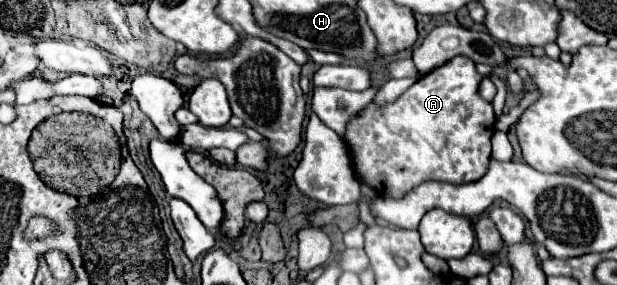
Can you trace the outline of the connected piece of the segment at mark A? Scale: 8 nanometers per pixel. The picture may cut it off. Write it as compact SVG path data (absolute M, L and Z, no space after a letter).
M463 55L459 57L453 57L451 61L447 61L443 67L437 67L435 71L427 73L425 77L417 79L397 101L385 105L385 107L377 107L377 105L369 105L365 111L361 111L355 119L351 119L349 127L347 127L347 145L349 145L349 153L351 153L351 159L353 159L353 167L355 171L379 193L379 195L387 195L387 197L401 197L405 193L409 193L413 187L417 187L419 183L423 181L431 181L431 179L437 179L437 181L443 181L447 179L449 183L455 183L455 185L463 185L463 183L471 183L471 181L479 181L485 173L487 173L487 163L491 159L491 135L495 131L495 113L493 113L493 105L489 101L485 101L481 95L479 95L479 85L483 81L483 75L477 73L475 69L475 63Z

